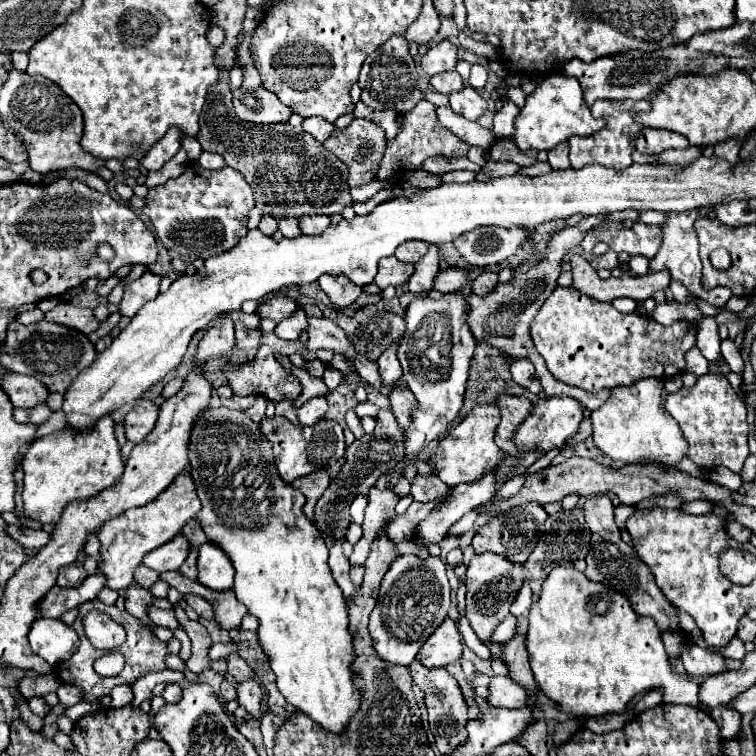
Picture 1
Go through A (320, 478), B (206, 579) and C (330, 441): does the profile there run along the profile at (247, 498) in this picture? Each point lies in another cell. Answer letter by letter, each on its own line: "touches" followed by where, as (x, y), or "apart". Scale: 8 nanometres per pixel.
A: touches (304, 502)
B: touches (226, 556)
C: touches (273, 455)

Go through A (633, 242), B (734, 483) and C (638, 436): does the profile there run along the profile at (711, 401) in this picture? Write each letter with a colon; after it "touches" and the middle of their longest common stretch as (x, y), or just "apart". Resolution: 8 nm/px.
A: apart
B: touches (726, 468)
C: touches (679, 427)

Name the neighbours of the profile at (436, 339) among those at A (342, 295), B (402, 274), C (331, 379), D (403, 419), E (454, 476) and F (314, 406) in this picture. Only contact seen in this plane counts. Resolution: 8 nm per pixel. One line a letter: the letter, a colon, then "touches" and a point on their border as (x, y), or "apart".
A: apart
B: apart
C: apart
D: touches (414, 409)
E: touches (446, 433)
F: apart

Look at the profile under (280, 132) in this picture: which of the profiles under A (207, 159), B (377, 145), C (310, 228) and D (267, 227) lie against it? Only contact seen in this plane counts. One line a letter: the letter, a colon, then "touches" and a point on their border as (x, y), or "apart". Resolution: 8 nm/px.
A: touches (218, 154)
B: touches (334, 155)
C: touches (314, 213)
D: touches (271, 215)

